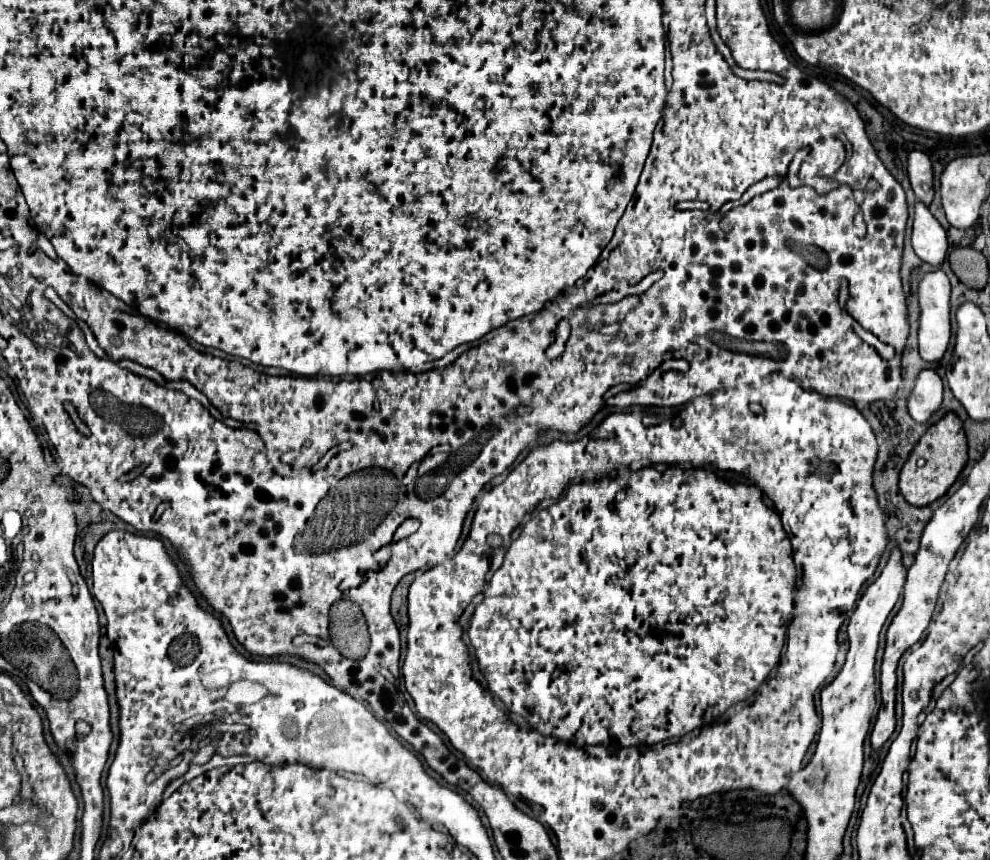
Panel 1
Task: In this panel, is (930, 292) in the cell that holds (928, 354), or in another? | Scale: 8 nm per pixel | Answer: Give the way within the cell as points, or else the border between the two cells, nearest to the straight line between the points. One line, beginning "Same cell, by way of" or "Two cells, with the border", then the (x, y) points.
Same cell, by way of (942, 308)

